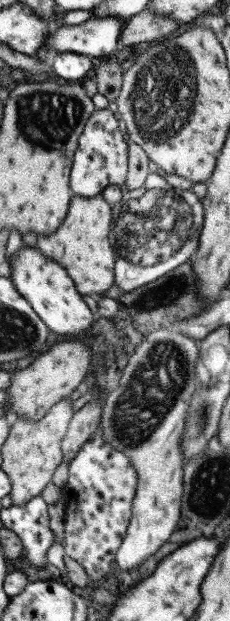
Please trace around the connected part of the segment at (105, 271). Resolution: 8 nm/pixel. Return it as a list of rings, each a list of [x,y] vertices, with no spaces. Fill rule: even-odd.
[[[102,195],[95,197],[72,196],[69,209],[59,229],[49,237],[39,235],[37,247],[45,257],[61,265],[77,291],[82,296],[95,297],[107,293],[115,283],[115,263],[117,263],[117,249],[115,225],[120,218],[122,201],[107,203]]]

